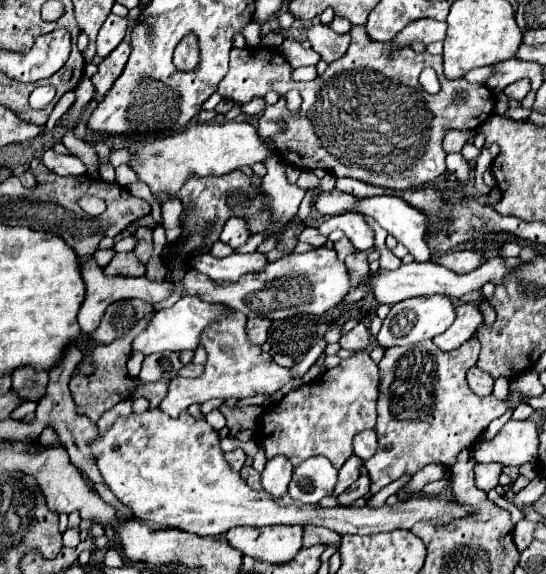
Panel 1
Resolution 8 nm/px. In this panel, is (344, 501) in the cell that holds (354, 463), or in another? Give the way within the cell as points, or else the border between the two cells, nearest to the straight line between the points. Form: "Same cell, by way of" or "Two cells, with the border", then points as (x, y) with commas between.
Two cells, with the border (337, 496), (341, 496), (341, 493), (344, 493), (353, 483), (355, 483), (355, 481), (357, 481), (357, 479), (359, 479), (359, 477), (364, 472)

